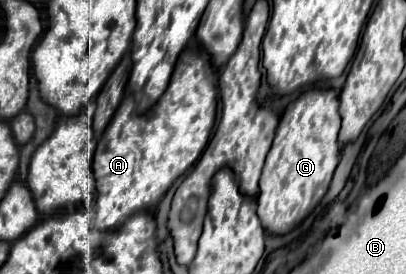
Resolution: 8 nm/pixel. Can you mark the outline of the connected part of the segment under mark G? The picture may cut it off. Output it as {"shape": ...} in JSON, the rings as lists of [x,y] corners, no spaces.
{"shape":[[[313,88],[285,108],[259,180],[257,214],[267,232],[287,234],[293,230],[327,192],[341,150],[337,140],[341,126],[337,98],[333,88]]]}

